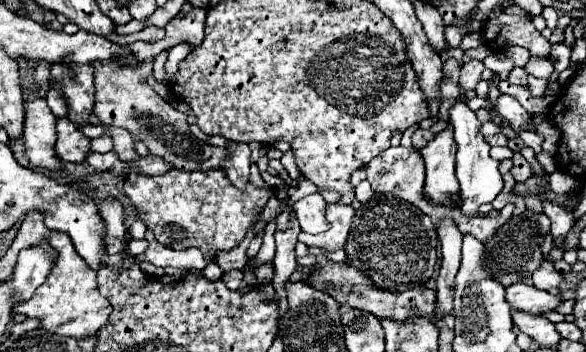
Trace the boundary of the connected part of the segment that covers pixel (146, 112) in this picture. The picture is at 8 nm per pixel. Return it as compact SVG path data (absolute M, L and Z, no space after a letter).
M146 58L140 66L118 66L114 62L92 62L94 66L94 86L96 104L94 114L106 126L118 126L132 134L134 140L142 140L150 154L168 160L178 170L216 170L228 158L226 148L216 148L206 142L196 140L188 134L186 114L174 110L166 100L162 100L148 84L146 78L152 74L154 58Z

